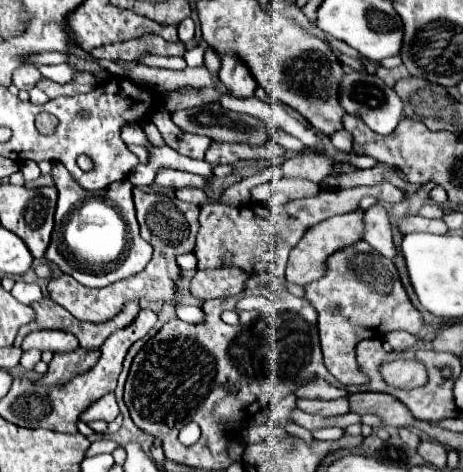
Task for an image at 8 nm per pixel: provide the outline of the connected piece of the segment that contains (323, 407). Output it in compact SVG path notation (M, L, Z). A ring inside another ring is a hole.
M297 398L297 408L309 414L319 414L319 416L341 416L349 412L349 402L347 398L337 398L337 400L305 400Z

